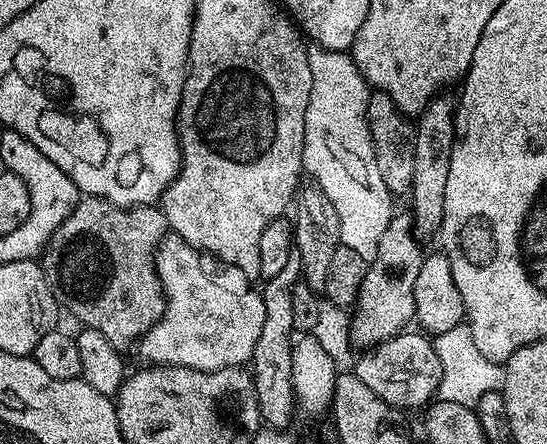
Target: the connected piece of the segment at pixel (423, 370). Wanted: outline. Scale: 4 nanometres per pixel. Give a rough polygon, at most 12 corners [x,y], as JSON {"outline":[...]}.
{"outline":[[406,330],[351,371],[391,407],[421,410],[443,374],[438,345]]}

